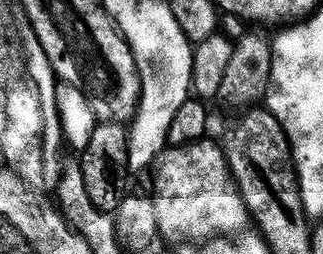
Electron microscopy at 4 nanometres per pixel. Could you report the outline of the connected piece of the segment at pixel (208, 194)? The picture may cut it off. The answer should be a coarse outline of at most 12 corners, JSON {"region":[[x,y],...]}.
{"region":[[195,141],[163,151],[178,183],[174,215],[216,233],[249,224],[225,150]]}

